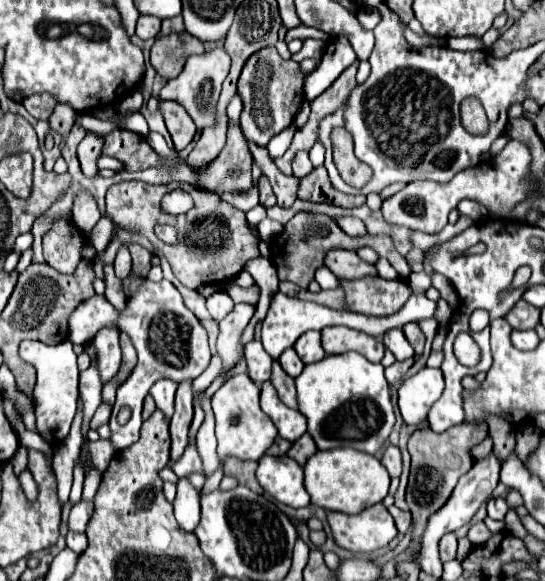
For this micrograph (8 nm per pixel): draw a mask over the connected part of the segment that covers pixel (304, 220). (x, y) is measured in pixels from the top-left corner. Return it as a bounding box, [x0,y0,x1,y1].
[269,214,411,288]

